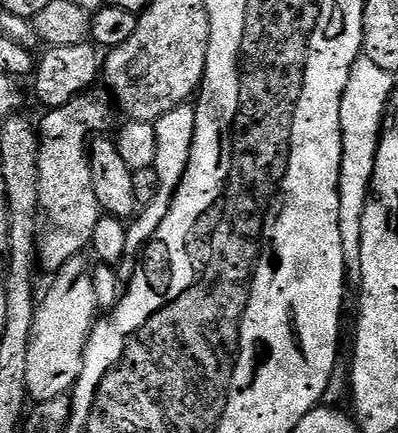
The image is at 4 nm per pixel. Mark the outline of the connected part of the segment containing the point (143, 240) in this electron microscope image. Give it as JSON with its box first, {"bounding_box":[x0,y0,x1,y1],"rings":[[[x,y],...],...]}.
{"bounding_box":[115,105,195,285],"rings":[[[185,105],[178,109],[170,109],[170,113],[166,113],[161,119],[156,120],[155,124],[156,136],[158,137],[158,153],[154,157],[151,166],[158,175],[158,189],[154,193],[154,201],[143,204],[139,214],[127,224],[126,253],[120,264],[115,268],[117,277],[121,279],[121,284],[124,285],[132,280],[133,273],[141,266],[144,249],[148,246],[149,241],[155,237],[158,225],[162,225],[162,217],[166,217],[174,193],[186,173],[186,165],[190,161],[190,149],[194,141],[195,106]]]}

